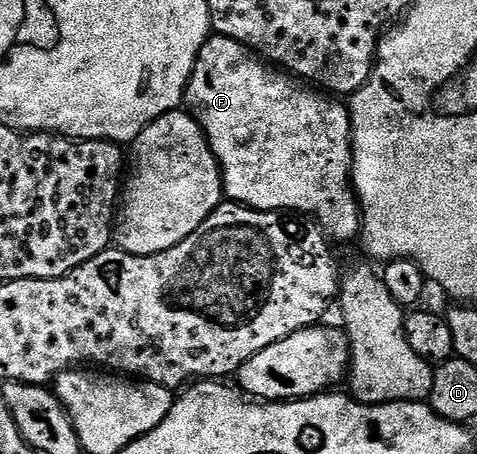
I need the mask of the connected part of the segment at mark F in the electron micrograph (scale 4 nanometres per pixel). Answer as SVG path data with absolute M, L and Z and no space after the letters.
M212 34L208 36L207 41L204 42L199 51L195 69L187 83L185 104L191 115L195 117L195 121L203 127L203 133L207 135L207 141L215 155L215 161L219 163L219 170L223 173L223 191L228 201L243 204L246 208L255 208L258 212L277 212L280 214L303 214L299 212L308 212L332 241L351 240L354 236L356 239L361 232L359 197L355 195L350 181L351 113L344 105L343 108L339 104L331 105L326 98L328 99L322 91L316 90L314 87L300 82L286 71L264 62L241 42L237 42L228 36Z

